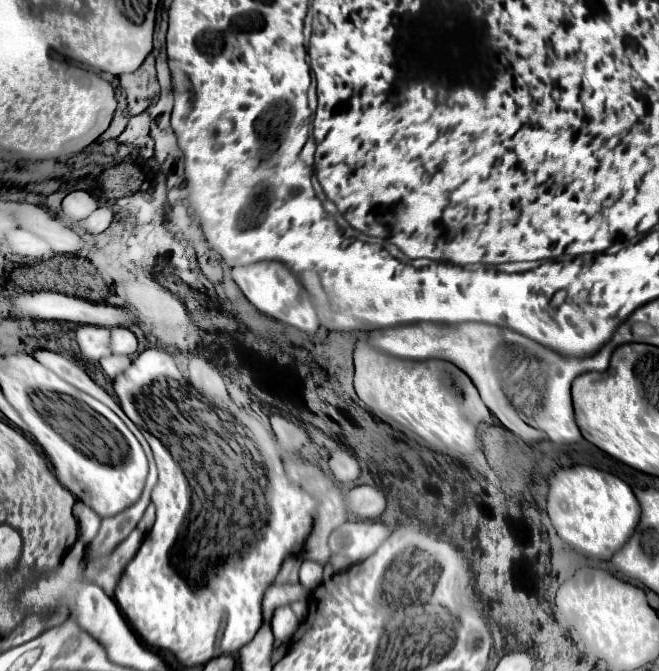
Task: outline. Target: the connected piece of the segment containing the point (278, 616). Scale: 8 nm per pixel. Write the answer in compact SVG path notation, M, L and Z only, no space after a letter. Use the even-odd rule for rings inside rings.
M291 604L279 606L273 614L273 634L277 642L287 642L291 640L293 632L299 628L299 620L295 616L295 612L291 610Z

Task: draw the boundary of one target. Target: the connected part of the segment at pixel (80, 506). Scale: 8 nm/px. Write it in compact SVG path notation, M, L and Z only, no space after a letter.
M77 502L77 504L75 504L73 514L75 514L77 522L79 522L81 538L83 538L85 542L91 542L91 540L95 538L97 530L99 530L99 526L101 526L101 518L99 518L87 504L83 504L83 502Z

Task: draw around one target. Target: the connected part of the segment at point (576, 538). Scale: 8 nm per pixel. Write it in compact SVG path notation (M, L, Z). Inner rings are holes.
M571 466L561 468L551 476L547 514L557 534L571 548L599 560L611 560L613 552L621 550L625 540L633 534L633 528L637 528L641 506L637 504L631 486L621 478L593 466Z

